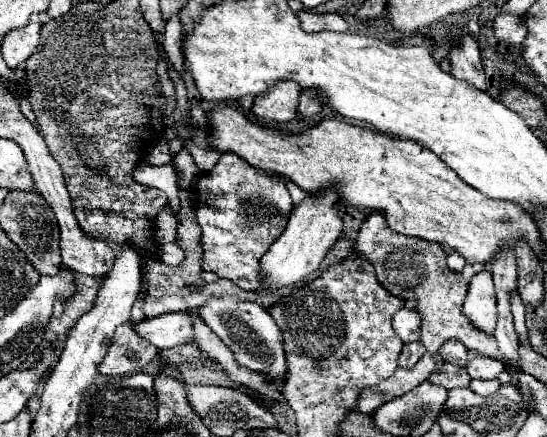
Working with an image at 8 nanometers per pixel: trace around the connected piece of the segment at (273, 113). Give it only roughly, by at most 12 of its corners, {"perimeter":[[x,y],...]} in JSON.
{"perimeter":[[294,81],[254,99],[252,113],[262,123],[288,123],[298,113]]}

